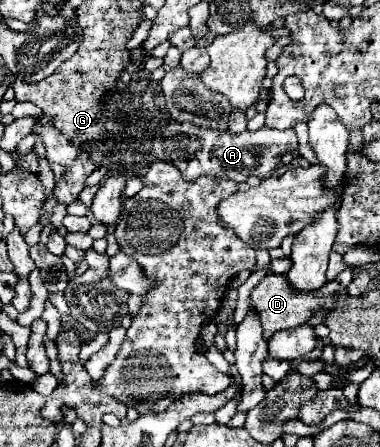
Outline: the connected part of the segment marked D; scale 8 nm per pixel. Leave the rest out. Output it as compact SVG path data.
M270 273L266 275L250 293L250 309L258 315L260 323L262 323L262 331L264 331L264 339L266 343L270 341L270 337L276 333L276 331L284 331L284 329L294 329L298 325L304 325L308 321L308 315L314 315L318 309L324 309L322 301L322 291L314 291L312 295L308 293L300 293L300 291L294 291L290 285L288 285L288 279L284 275L276 275L276 273Z

